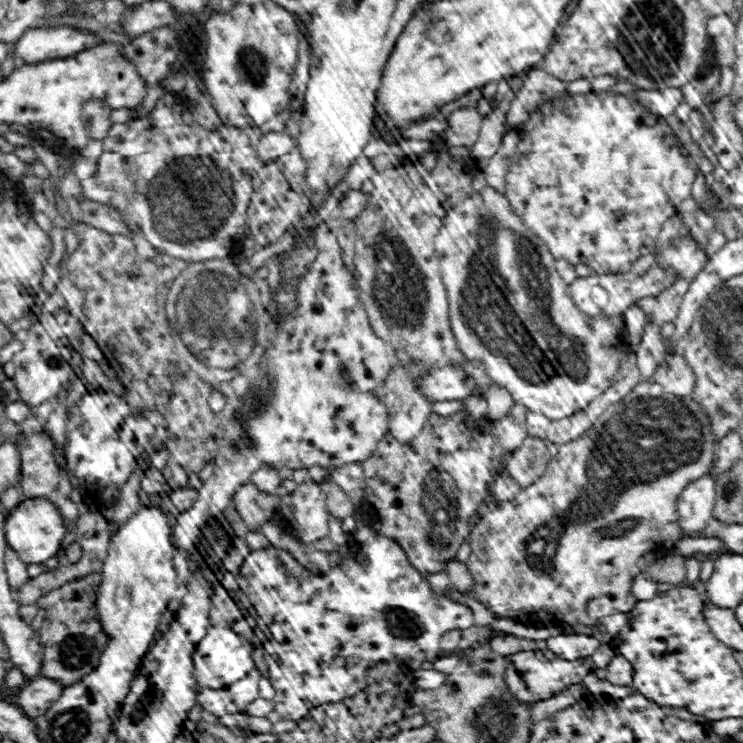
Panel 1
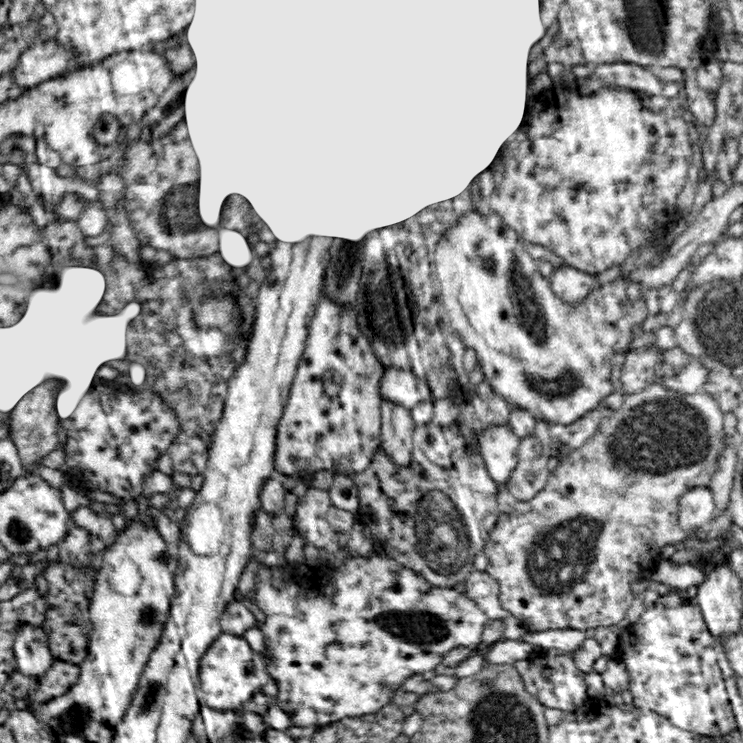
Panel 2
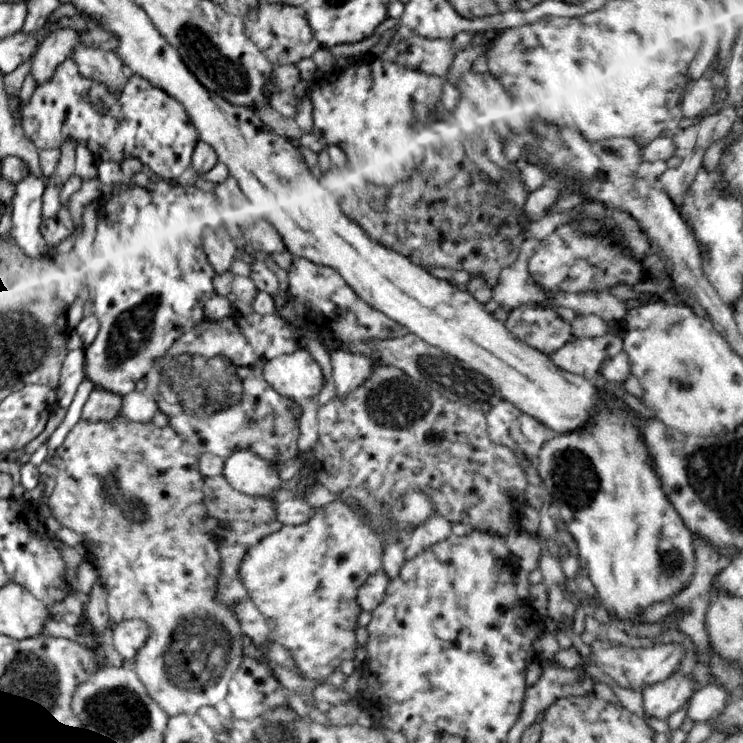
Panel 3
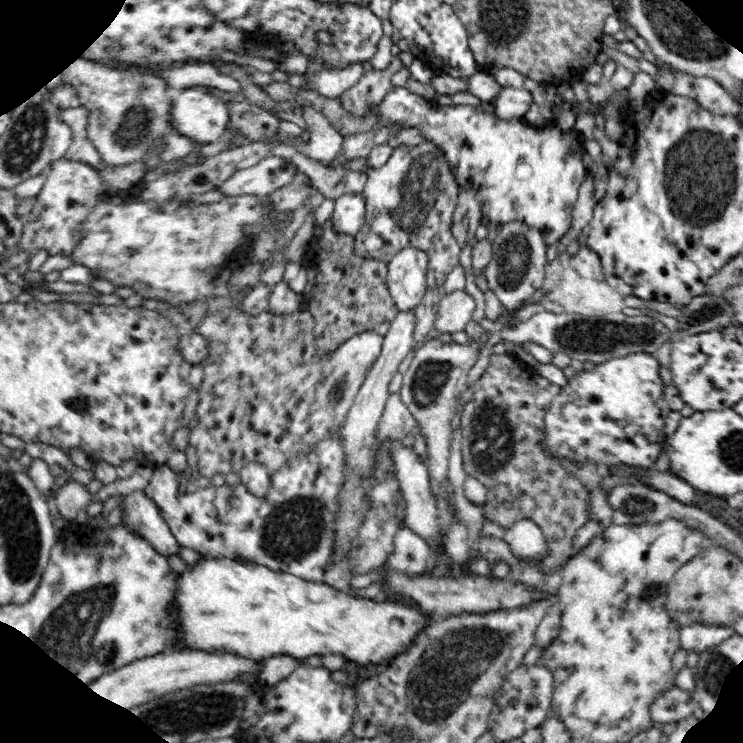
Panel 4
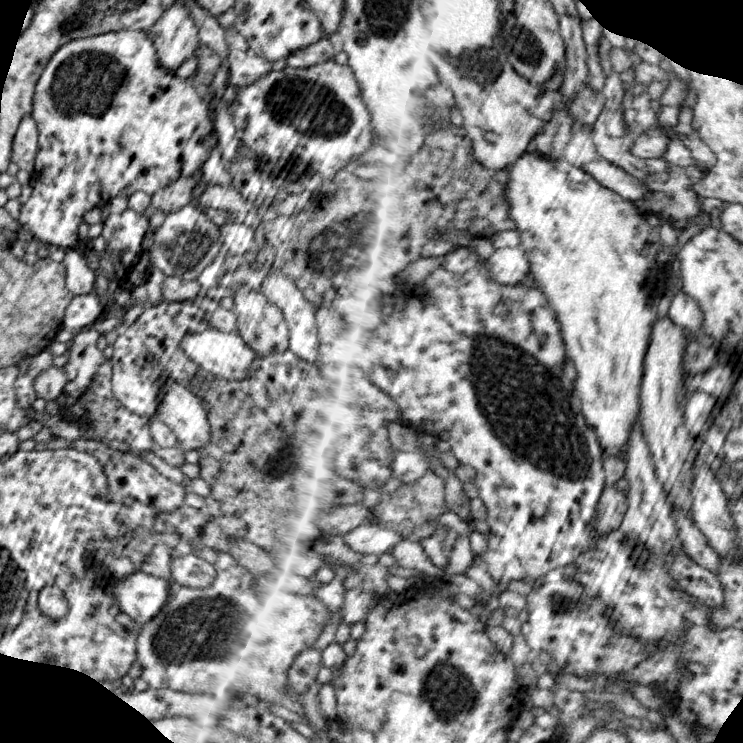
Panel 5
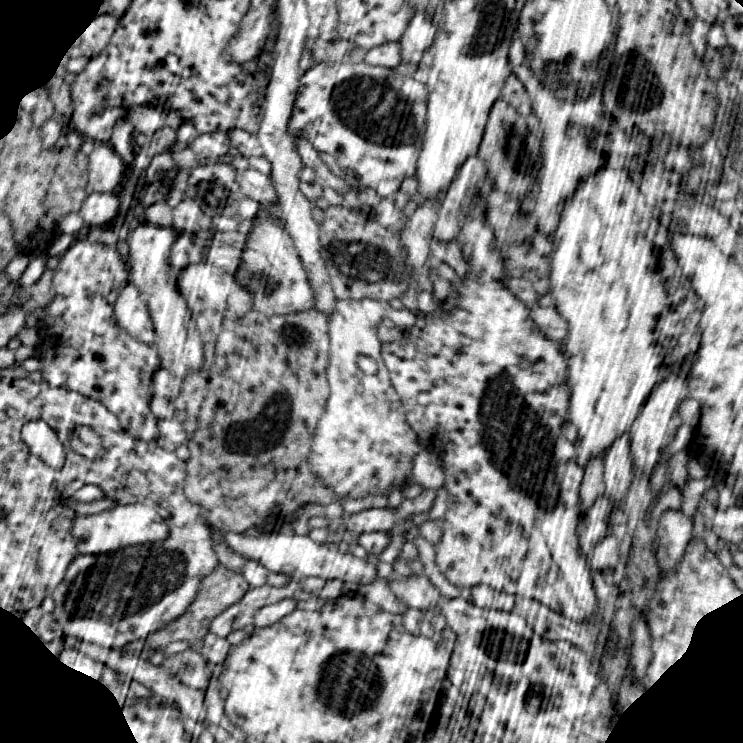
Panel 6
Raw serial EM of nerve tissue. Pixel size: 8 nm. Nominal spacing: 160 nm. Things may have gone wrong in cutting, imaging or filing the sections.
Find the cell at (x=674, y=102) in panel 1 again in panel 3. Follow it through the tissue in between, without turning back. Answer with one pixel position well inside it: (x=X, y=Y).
(x=555, y=682)

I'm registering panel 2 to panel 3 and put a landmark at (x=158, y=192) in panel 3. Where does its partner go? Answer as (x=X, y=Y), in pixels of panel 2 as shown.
(x=291, y=664)

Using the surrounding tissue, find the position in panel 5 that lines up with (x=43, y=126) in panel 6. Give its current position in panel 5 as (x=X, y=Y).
(x=10, y=258)

